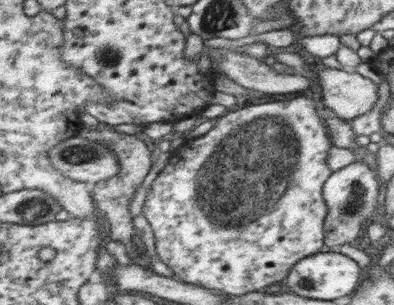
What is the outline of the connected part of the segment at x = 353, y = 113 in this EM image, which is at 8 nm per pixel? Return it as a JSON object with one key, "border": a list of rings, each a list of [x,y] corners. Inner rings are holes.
{"border":[[[324,69],[318,73],[323,103],[339,119],[352,121],[368,114],[378,102],[378,85],[351,69]]]}

